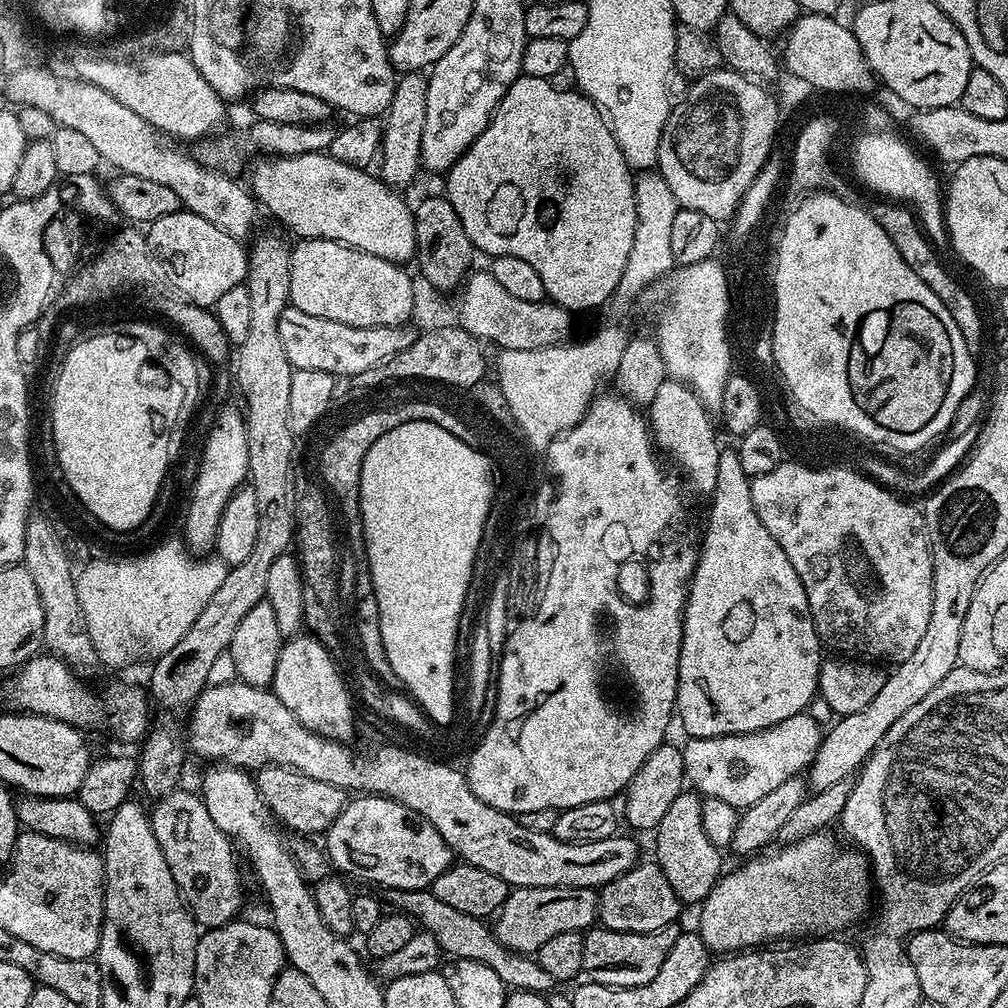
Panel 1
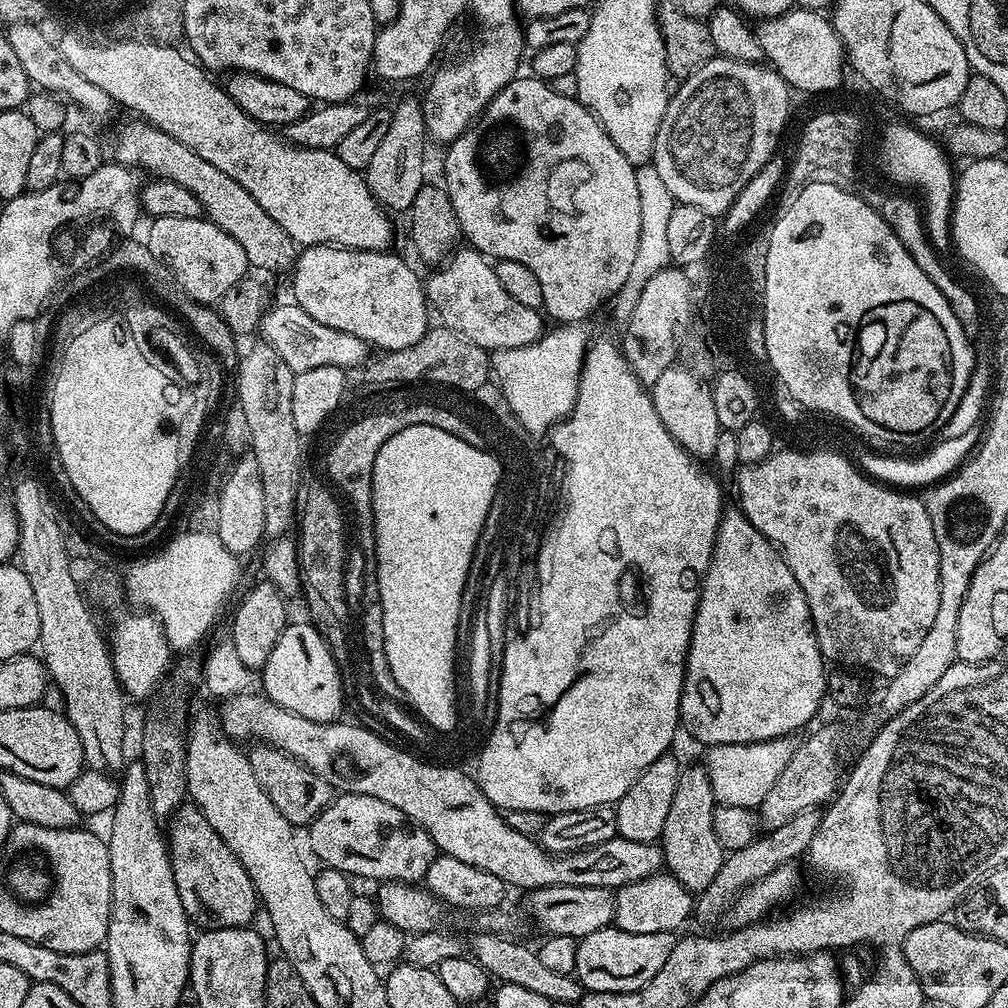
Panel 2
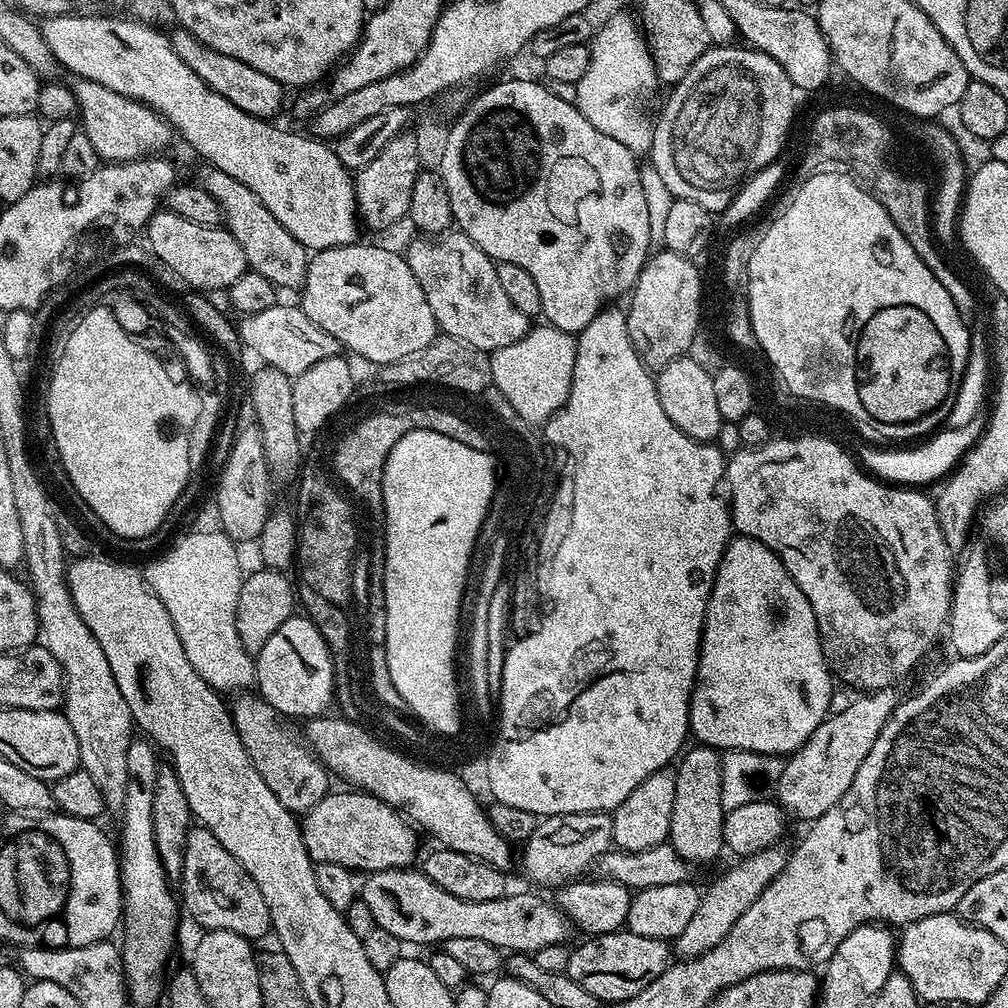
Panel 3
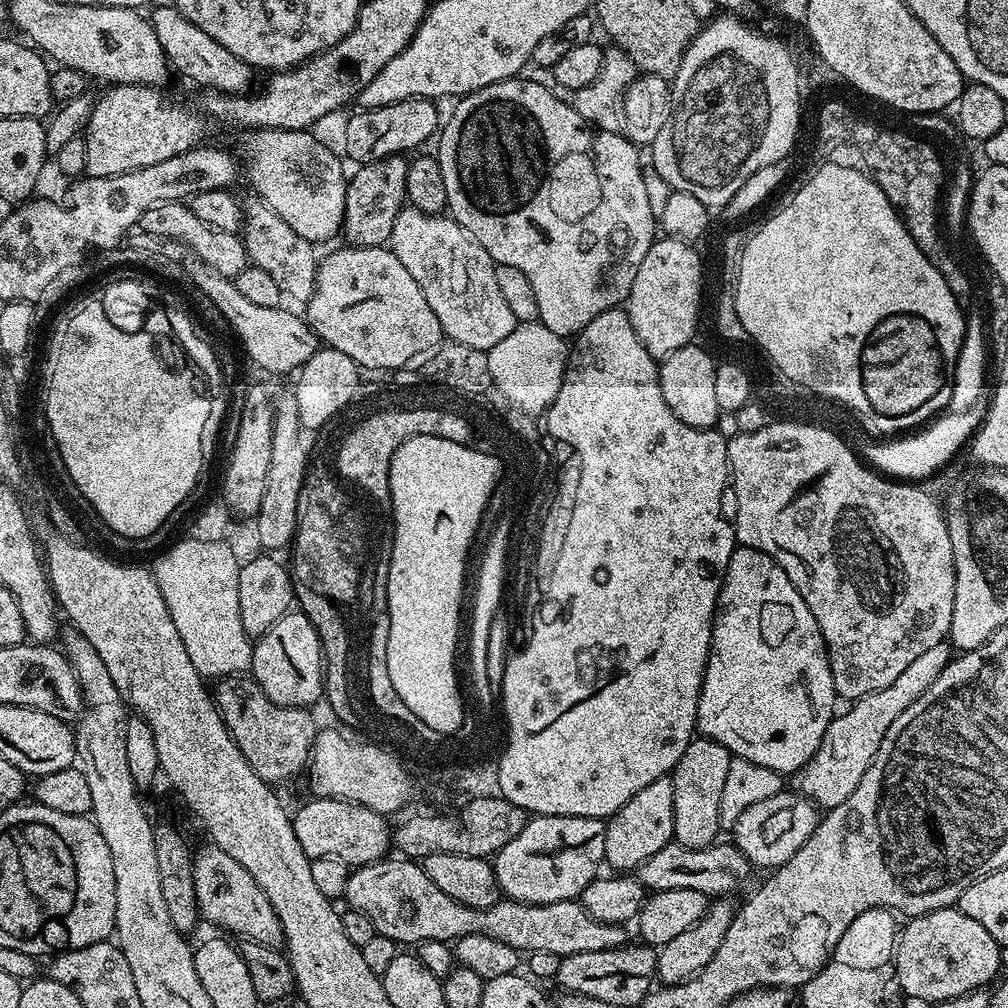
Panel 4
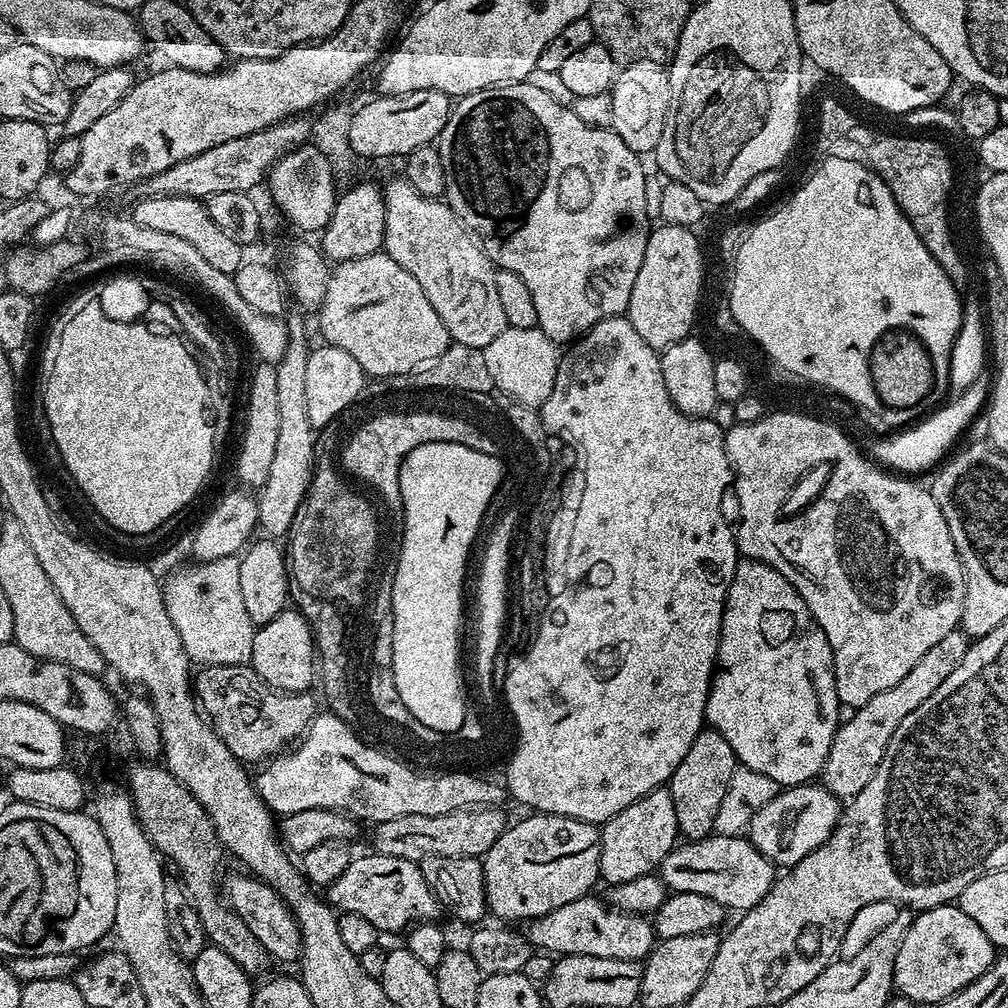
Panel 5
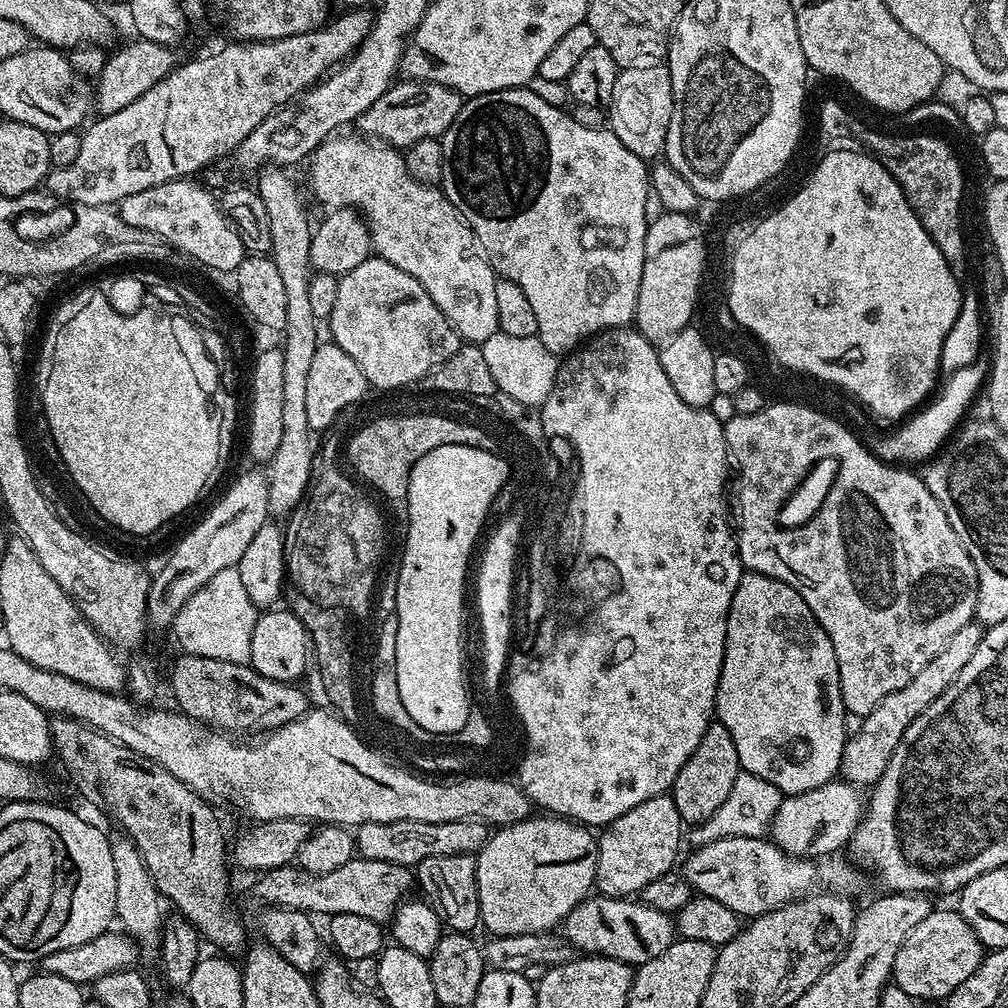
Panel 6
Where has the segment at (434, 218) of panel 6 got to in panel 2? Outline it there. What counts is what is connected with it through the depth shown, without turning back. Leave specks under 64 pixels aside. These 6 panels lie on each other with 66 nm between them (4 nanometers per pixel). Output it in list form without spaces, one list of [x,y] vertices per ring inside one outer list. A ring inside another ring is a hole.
[[[471,246],[457,247],[433,272],[436,273],[430,278],[427,277],[426,280],[426,295],[435,315],[436,312],[440,315],[439,323],[443,327],[462,334],[478,347],[485,350],[499,350],[530,346],[544,335],[546,331],[545,317],[537,309],[522,306],[522,302],[514,302],[514,298],[510,298],[510,294],[506,294],[506,290],[502,290],[502,282],[498,282],[495,267],[475,248]]]

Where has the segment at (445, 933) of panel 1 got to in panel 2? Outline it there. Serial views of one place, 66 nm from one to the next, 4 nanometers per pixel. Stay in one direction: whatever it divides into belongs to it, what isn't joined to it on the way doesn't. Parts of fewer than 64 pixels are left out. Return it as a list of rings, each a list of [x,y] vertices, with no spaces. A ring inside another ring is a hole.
[[[476,930],[470,940],[470,948],[474,958],[481,964],[489,977],[500,984],[513,984],[523,986],[526,990],[534,990],[534,994],[542,994],[542,998],[552,1001],[553,1005],[575,1005],[582,995],[579,980],[575,975],[557,974],[555,970],[549,970],[538,958],[536,948],[527,948],[516,940],[507,940],[504,934],[493,934],[483,930]],[[473,948],[473,950],[472,950]],[[476,951],[476,952],[475,952]]]

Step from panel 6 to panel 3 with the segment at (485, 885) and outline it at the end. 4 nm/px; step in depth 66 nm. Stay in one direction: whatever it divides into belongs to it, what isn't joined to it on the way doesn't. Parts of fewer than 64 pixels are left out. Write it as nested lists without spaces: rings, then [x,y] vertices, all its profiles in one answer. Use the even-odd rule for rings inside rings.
[[[581,810],[578,814],[546,816],[537,823],[534,834],[523,841],[524,872],[534,883],[549,884],[556,890],[583,877],[587,873],[584,871],[589,871],[596,859],[612,847],[612,818],[607,811]]]

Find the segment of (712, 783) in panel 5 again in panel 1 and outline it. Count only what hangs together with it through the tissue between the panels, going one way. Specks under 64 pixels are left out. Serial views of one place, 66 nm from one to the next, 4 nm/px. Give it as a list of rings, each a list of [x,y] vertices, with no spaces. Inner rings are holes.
[[[685,790],[674,798],[670,810],[662,817],[662,822],[654,830],[656,836],[655,863],[659,864],[662,874],[666,874],[666,882],[674,886],[674,894],[685,905],[699,905],[710,894],[710,890],[720,879],[721,849],[706,838],[706,830],[702,830],[702,799],[695,791]]]

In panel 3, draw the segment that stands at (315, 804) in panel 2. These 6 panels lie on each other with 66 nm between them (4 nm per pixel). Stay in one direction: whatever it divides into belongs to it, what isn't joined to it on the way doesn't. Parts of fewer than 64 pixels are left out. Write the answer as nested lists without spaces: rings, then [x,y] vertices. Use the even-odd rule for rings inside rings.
[[[240,694],[231,701],[230,711],[236,727],[238,738],[242,738],[242,746],[246,746],[246,754],[250,754],[250,762],[254,762],[254,770],[262,774],[262,782],[274,790],[274,798],[286,806],[293,814],[308,812],[313,806],[327,796],[330,791],[330,773],[316,759],[311,747],[292,728],[280,724],[282,717],[272,709],[259,694]]]

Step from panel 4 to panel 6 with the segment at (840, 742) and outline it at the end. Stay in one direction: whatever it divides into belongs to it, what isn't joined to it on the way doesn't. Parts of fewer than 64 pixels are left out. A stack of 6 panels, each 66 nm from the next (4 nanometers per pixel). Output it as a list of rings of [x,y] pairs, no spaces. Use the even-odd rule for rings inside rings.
[[[979,622],[962,626],[962,630],[956,631],[950,637],[950,642],[946,642],[946,646],[938,650],[936,657],[926,662],[926,666],[922,666],[922,670],[918,670],[918,674],[914,674],[914,678],[910,678],[910,682],[906,682],[902,690],[886,694],[886,698],[882,698],[882,702],[874,706],[871,714],[864,717],[862,730],[858,730],[856,736],[848,736],[844,742],[842,776],[847,783],[864,790],[876,784],[878,778],[882,778],[882,770],[886,770],[890,754],[894,754],[898,742],[902,742],[906,726],[910,726],[910,722],[914,722],[914,718],[918,718],[918,714],[922,714],[922,710],[926,710],[926,706],[930,706],[934,698],[941,696],[950,682],[954,682],[954,678],[958,678],[962,666],[966,666],[966,662],[970,662],[970,657],[974,655],[974,650],[978,650],[978,642],[982,642],[985,631],[985,625]]]

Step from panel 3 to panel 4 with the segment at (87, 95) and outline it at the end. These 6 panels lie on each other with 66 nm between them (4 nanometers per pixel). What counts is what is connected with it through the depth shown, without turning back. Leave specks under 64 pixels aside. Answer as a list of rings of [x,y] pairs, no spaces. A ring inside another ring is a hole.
[[[118,84],[107,89],[101,100],[92,106],[86,129],[86,166],[88,176],[106,178],[114,174],[136,172],[142,166],[154,166],[174,154],[197,147],[204,136],[204,120],[192,108],[184,104],[172,104],[168,96],[163,96],[161,89],[147,84]]]

